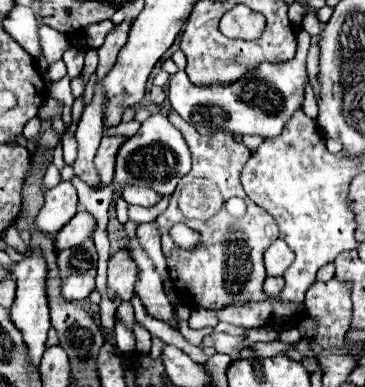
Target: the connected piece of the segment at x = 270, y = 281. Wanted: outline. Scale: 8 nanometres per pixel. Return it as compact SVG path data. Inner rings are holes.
M278 276L278 278L266 278L266 282L264 282L264 292L268 296L278 296L282 292L282 288L284 288L284 278L282 276Z

